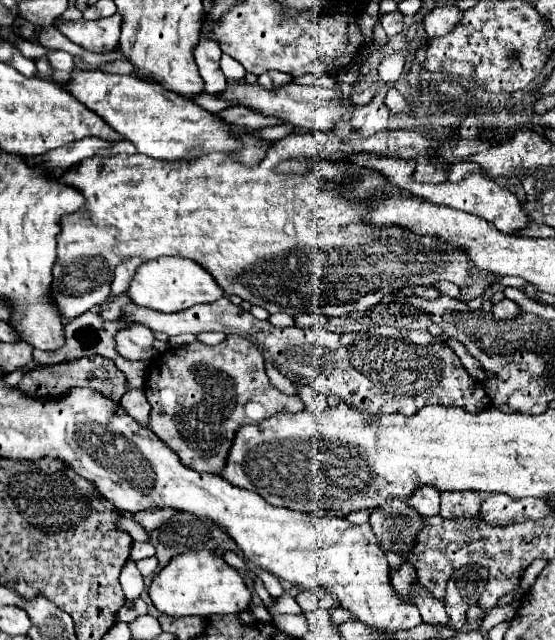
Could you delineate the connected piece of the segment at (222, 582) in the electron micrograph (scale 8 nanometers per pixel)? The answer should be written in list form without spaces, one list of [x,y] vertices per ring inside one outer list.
[[[194,551],[176,555],[150,583],[148,595],[154,607],[172,617],[184,615],[226,615],[248,611],[250,607],[250,591],[242,579],[242,575],[232,569],[222,557],[216,557],[212,551]]]

